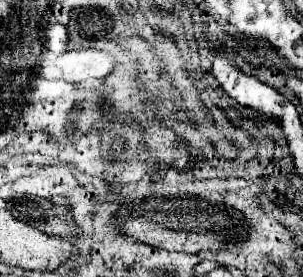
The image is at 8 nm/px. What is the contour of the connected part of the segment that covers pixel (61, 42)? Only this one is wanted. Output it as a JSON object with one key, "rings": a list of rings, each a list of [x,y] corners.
{"rings":[[[49,23],[49,29],[47,29],[47,49],[53,51],[53,53],[63,55],[67,51],[67,41],[69,41],[67,29],[63,25],[59,25],[59,23]]]}

